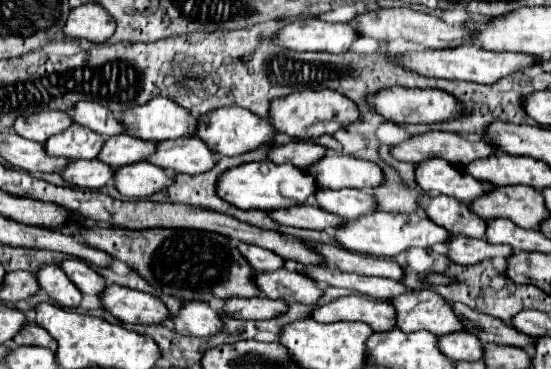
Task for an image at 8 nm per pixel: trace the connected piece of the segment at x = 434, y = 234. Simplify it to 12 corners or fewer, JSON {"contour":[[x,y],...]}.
{"contour":[[371,212],[345,222],[347,250],[397,256],[447,244],[425,212]]}

